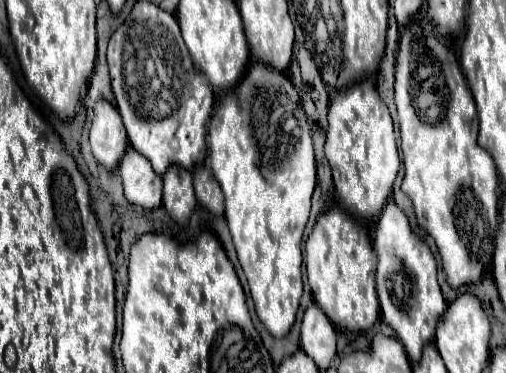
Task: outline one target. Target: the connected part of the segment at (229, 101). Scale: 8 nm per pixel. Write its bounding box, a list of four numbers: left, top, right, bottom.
[208,95,316,337]

